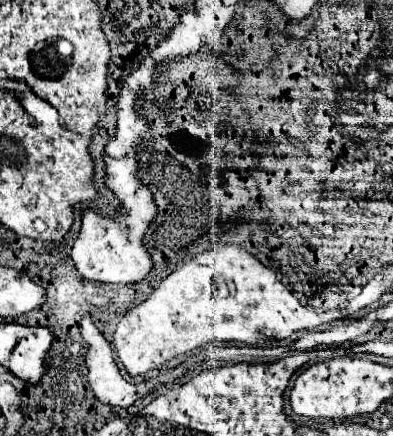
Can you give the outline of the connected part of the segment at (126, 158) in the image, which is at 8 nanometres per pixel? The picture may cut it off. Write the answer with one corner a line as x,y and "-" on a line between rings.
178,21
166,39
158,43
154,49
148,51
148,55
142,57
140,65
128,71
122,79
122,91
118,95
116,107
118,107
118,121
116,121
116,135
106,143
104,147
104,185
114,193
114,197
120,201
120,211
116,215
102,215
92,209
82,209
82,229
80,235
72,247
72,261
78,269
78,273
84,279
90,281
102,281
102,283
138,283
146,277
146,273
152,267
152,259
142,245
142,237
150,225
150,221
156,215
156,205
154,199
150,197
150,189
142,185
136,177
138,171
138,161
136,161
136,151
134,147
138,143
150,143
150,131
148,123
136,113
136,93
140,89
150,89
152,87
152,77
156,73
158,63
174,57
184,57
192,55
196,51
196,41
200,33
196,27
186,29
182,27
182,21

